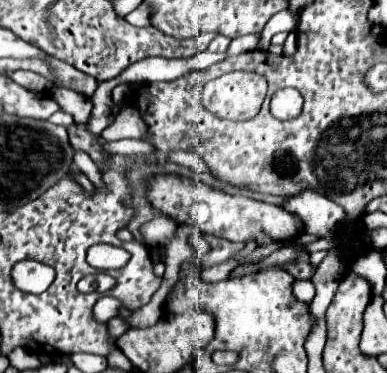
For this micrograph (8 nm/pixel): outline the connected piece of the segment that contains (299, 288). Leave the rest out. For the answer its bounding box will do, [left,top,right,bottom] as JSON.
[292,280,314,302]

